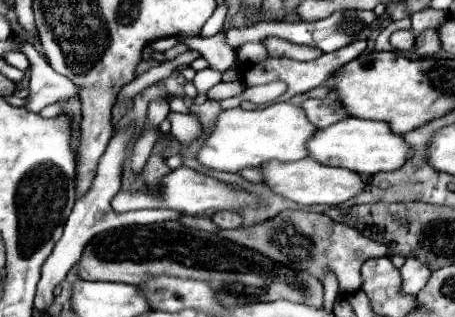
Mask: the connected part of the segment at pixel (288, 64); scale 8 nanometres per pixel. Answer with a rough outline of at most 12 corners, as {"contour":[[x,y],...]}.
{"contour":[[366,41],[306,63],[266,57],[244,69],[258,83],[284,81],[280,101],[324,85]]}

